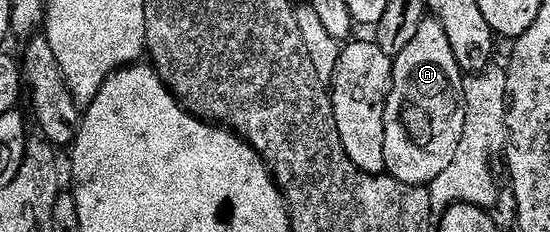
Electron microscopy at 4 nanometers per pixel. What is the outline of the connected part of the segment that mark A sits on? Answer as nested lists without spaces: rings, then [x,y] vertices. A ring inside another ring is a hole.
[[[426,17],[419,25],[413,38],[393,59],[393,84],[389,100],[385,106],[385,136],[383,153],[385,154],[385,171],[399,181],[412,187],[428,185],[451,165],[455,149],[459,149],[459,137],[463,137],[465,124],[465,81],[461,67],[451,53],[451,41],[443,33],[443,25],[438,19]]]

